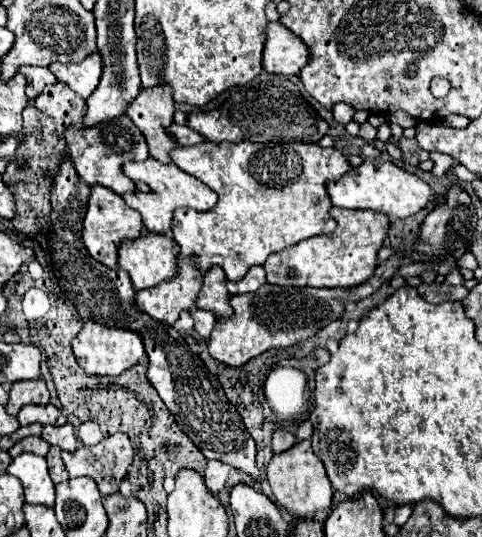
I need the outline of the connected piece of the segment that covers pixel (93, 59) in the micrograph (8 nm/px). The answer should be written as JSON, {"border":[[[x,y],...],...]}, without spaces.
{"border":[[[96,52],[88,58],[84,58],[84,62],[76,62],[76,64],[52,62],[52,66],[48,66],[48,68],[60,82],[66,82],[76,94],[80,94],[82,98],[88,98],[100,82],[102,58],[100,58],[100,52]]]}

